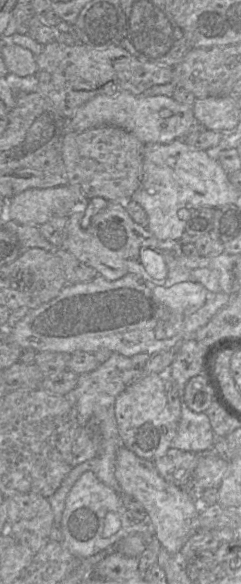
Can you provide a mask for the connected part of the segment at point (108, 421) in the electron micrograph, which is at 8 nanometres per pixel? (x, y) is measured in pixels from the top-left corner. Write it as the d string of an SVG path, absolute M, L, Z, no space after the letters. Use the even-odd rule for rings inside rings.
M112 353L109 359L99 364L95 370L79 375L77 386L65 396L76 409L76 418L80 427L83 427L91 418L97 420L101 429L101 444L98 454L94 458L73 467L57 491L47 498L53 510L54 524L58 530L62 530L61 524L66 497L84 472L93 472L100 481L112 488L117 494L124 493L115 477L116 455L122 445L115 418L115 400L130 384L143 376L144 366L150 356L150 354L141 353L126 357Z

